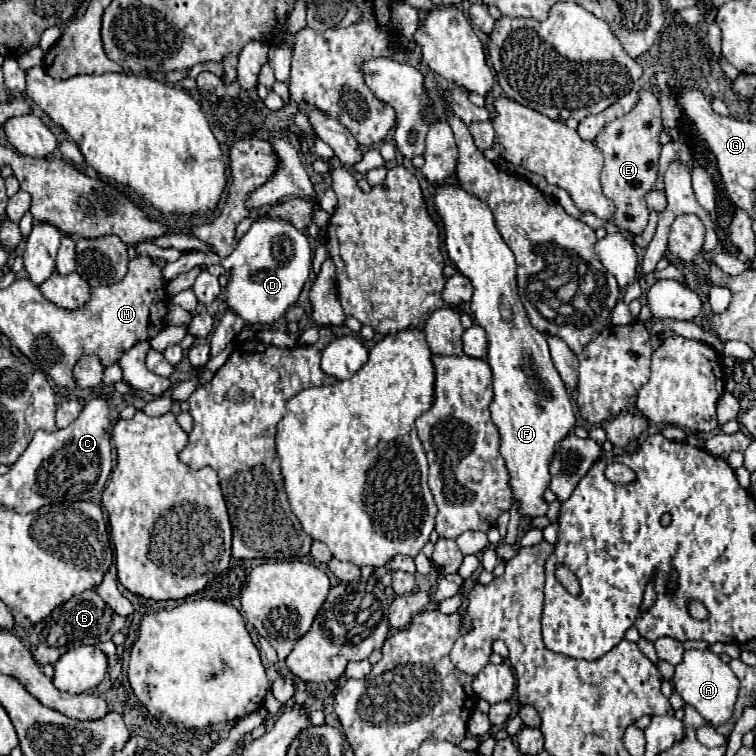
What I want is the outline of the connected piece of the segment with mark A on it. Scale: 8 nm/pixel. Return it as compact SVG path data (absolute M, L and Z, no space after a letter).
M691 649L691 651L685 651L683 661L675 665L673 687L683 697L683 701L695 707L711 725L721 725L733 713L733 705L735 705L737 691L739 691L739 681L735 673L729 669L729 665L719 659L719 655L711 653L709 649L707 651Z

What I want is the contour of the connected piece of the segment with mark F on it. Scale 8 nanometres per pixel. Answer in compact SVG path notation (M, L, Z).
M449 175L441 185L433 185L433 203L445 225L445 247L447 247L449 259L453 261L457 271L469 277L473 283L473 299L471 299L473 321L487 331L487 339L489 339L487 363L491 365L491 371L493 371L493 391L495 391L495 397L491 403L491 419L501 435L501 455L511 473L513 497L519 499L519 511L523 515L545 516L547 503L543 501L543 491L549 485L549 461L555 453L555 445L575 425L575 413L569 401L569 393L557 369L553 367L545 335L529 323L523 303L519 301L517 283L515 283L515 267L517 267L515 257L513 257L513 251L501 239L495 227L491 209L485 205L485 201L481 201L479 197L463 189L457 175Z

